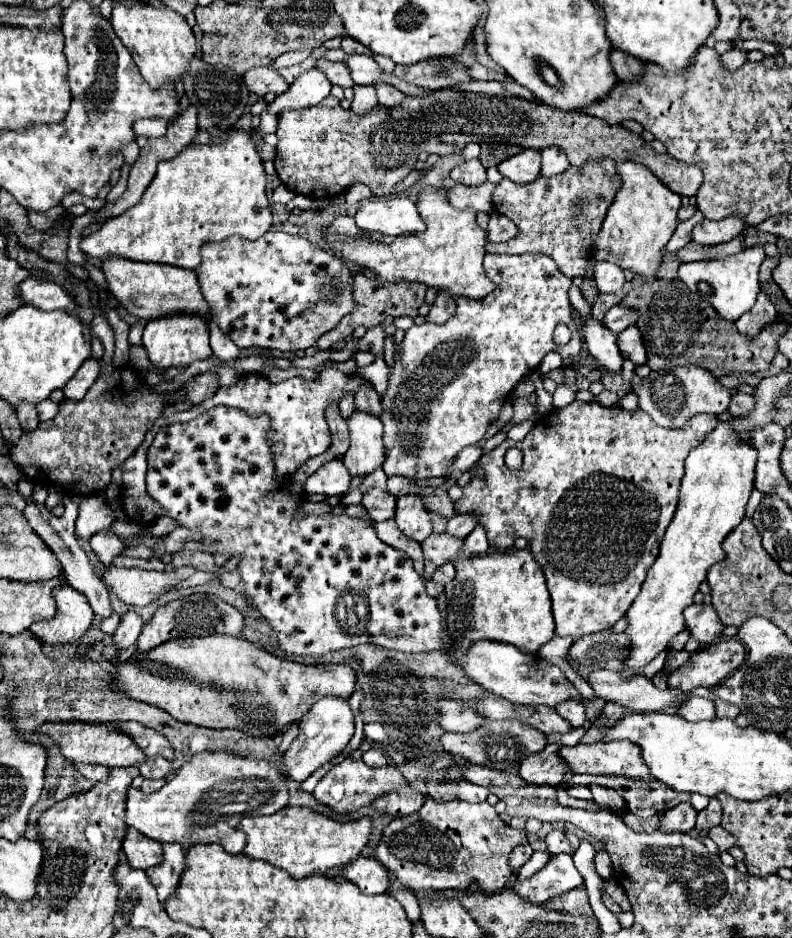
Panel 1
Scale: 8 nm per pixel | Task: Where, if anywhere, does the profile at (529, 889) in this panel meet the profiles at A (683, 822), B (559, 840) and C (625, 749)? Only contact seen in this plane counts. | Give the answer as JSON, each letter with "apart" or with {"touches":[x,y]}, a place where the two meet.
{"A":"apart","B":{"touches":[562,852]},"C":"apart"}

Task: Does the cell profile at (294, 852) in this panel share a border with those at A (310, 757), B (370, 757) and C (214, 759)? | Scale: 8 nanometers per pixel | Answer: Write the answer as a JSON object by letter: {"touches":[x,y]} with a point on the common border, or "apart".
{"A":"apart","B":"apart","C":{"touches":[252,815]}}

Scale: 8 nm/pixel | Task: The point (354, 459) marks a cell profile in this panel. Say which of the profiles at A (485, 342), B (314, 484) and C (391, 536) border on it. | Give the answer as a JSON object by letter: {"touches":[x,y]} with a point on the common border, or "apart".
{"A":{"touches":[383,442]},"B":{"touches":[347,469]},"C":"apart"}

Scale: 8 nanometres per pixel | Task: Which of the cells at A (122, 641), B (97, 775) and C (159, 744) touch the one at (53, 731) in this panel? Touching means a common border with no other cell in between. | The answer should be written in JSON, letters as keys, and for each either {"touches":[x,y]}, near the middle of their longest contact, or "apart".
{"A":"apart","B":{"touches":[93,763]},"C":{"touches":[128,736]}}

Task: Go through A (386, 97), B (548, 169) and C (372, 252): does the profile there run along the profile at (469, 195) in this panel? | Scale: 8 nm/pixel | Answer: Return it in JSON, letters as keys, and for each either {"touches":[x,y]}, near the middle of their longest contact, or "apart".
{"A":"apart","B":"apart","C":{"touches":[456,207]}}

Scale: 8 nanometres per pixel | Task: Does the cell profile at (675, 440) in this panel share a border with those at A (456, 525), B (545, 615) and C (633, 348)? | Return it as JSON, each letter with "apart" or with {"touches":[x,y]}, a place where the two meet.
{"A":{"touches":[469,513]},"B":{"touches":[546,586]},"C":"apart"}

